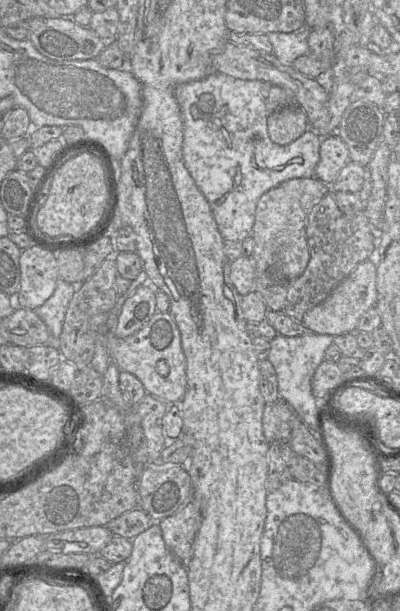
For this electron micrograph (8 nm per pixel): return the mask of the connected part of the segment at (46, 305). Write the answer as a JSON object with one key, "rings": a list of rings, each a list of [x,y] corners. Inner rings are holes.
{"rings":[[[59,278],[53,294],[34,311],[46,324],[53,343],[61,334],[67,308],[73,297],[76,285]]]}

